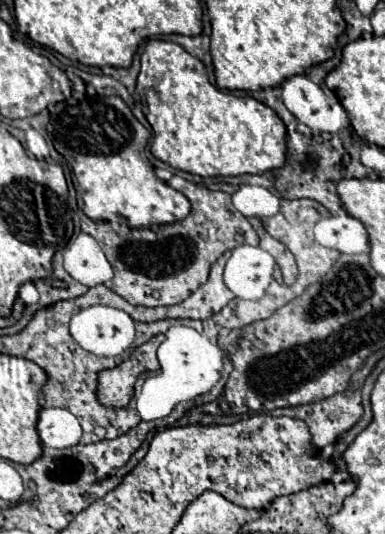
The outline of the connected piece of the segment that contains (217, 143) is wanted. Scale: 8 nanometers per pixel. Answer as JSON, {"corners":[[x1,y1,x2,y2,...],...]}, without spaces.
{"corners":[[150,39,146,43,136,89,140,93,142,111,154,131,150,151,156,159,174,169,188,171,200,177,230,177,272,171,282,167,286,161,286,125,282,123,282,119,254,97,234,97,232,93,218,91,214,85,210,85,204,63,178,43,162,39]]}

